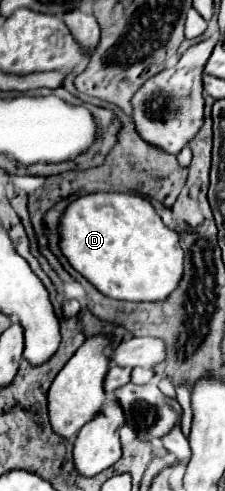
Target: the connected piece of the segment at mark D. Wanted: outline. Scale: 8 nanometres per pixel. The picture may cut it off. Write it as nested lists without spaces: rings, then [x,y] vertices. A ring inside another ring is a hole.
[[[98,192],[78,198],[64,210],[60,236],[62,254],[74,266],[74,270],[78,270],[108,298],[130,302],[162,302],[178,288],[178,282],[182,280],[184,250],[180,246],[178,232],[168,228],[156,214],[154,206],[140,196],[120,192]]]

